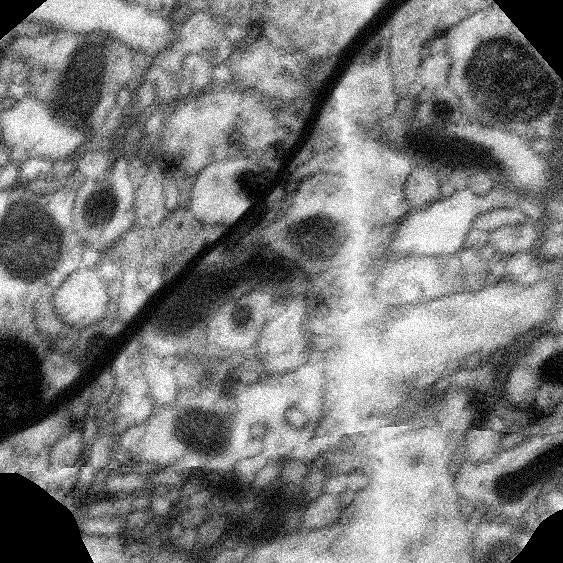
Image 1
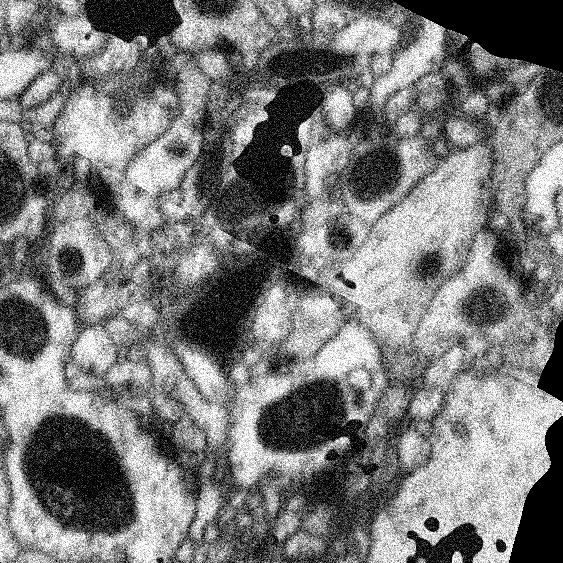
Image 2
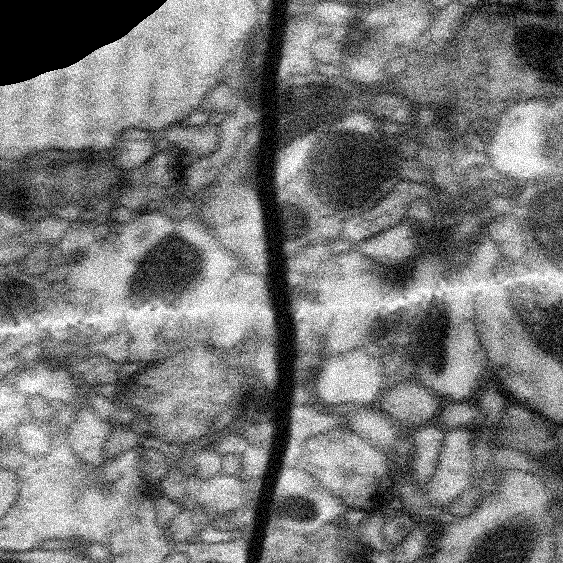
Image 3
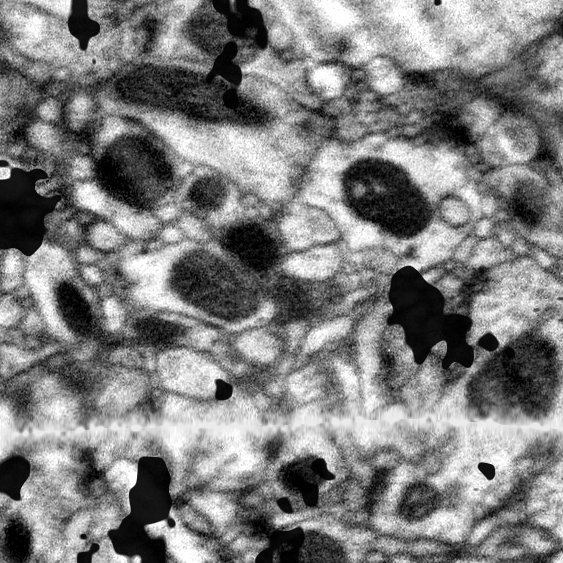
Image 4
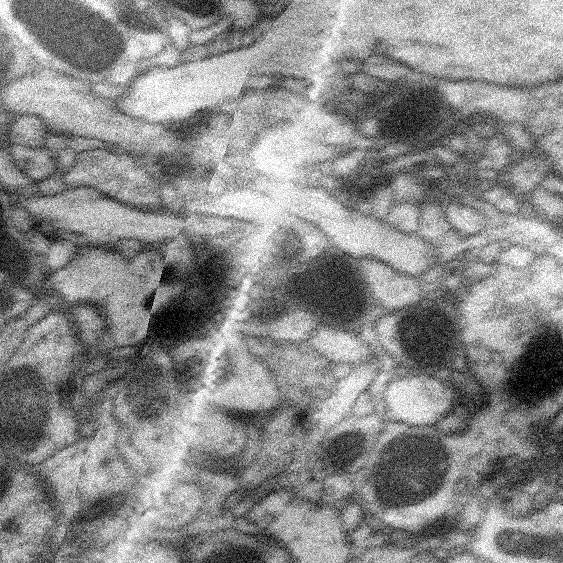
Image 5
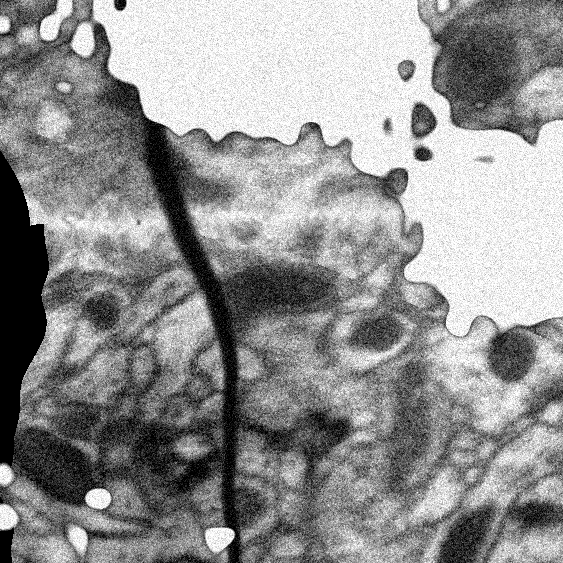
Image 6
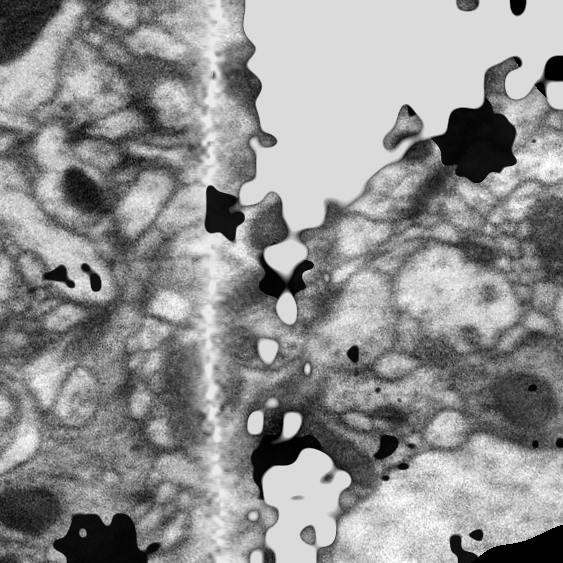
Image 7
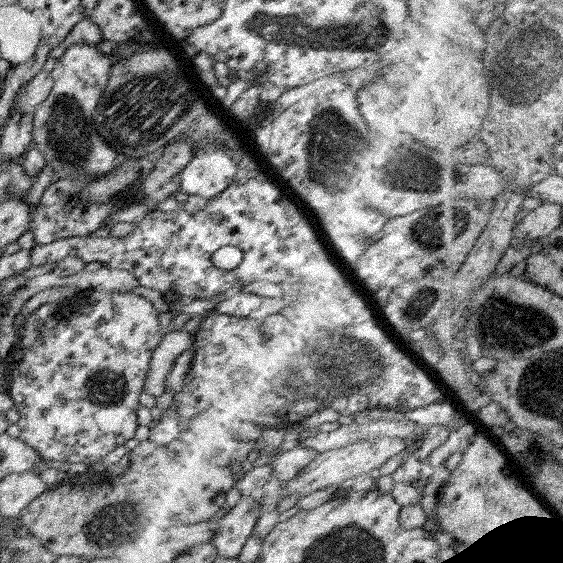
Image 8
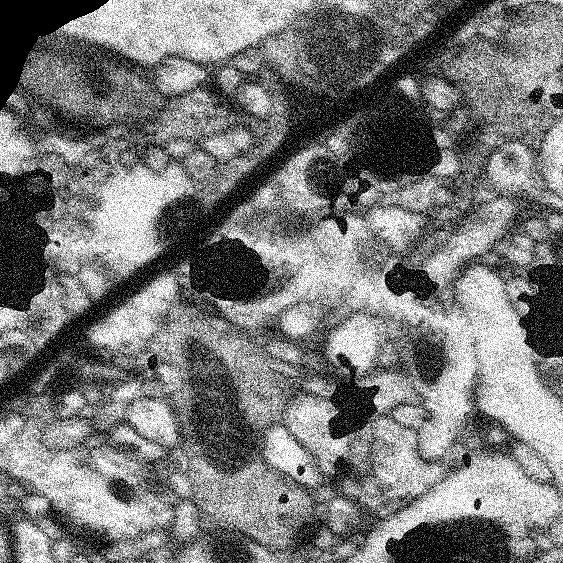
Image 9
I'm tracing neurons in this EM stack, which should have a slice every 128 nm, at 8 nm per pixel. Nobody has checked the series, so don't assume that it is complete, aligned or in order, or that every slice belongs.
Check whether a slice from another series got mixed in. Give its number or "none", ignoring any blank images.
8

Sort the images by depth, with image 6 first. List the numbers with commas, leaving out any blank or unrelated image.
6, 7, 9, 3, 4, 2, 1, 5

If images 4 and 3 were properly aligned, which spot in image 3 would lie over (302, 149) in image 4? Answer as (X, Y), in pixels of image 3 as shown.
(241, 204)

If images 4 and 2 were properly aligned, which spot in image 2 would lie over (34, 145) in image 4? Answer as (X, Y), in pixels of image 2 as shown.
(439, 92)

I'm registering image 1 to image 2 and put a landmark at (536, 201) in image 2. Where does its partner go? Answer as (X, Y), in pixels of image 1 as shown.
(540, 377)

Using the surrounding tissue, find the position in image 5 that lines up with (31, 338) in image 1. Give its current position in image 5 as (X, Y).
(475, 398)

